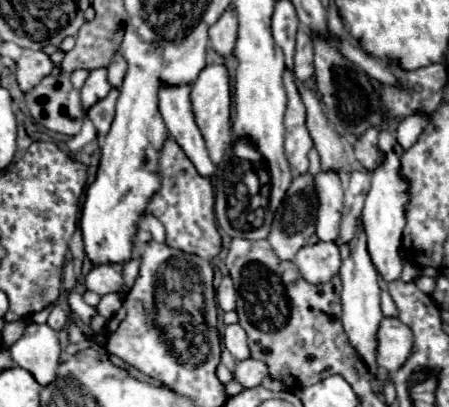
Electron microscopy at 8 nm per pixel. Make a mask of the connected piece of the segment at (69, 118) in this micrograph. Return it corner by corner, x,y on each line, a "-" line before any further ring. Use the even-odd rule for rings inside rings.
45,76
25,96
25,102
37,124
65,136
77,136
81,132
85,110
69,76

